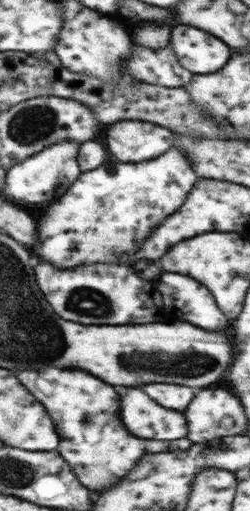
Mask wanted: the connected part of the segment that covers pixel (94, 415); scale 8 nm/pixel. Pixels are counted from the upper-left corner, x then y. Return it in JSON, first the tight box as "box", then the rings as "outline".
{"box":[16,367,194,493],"outline":[[[44,367],[44,371],[38,373],[28,373],[26,369],[16,371],[16,377],[46,407],[60,438],[58,453],[72,469],[76,469],[74,475],[80,479],[82,485],[88,485],[90,491],[100,493],[102,489],[118,483],[118,479],[122,479],[146,453],[184,451],[194,443],[187,437],[166,442],[136,439],[124,429],[118,417],[121,390],[106,385],[86,371]]]}

